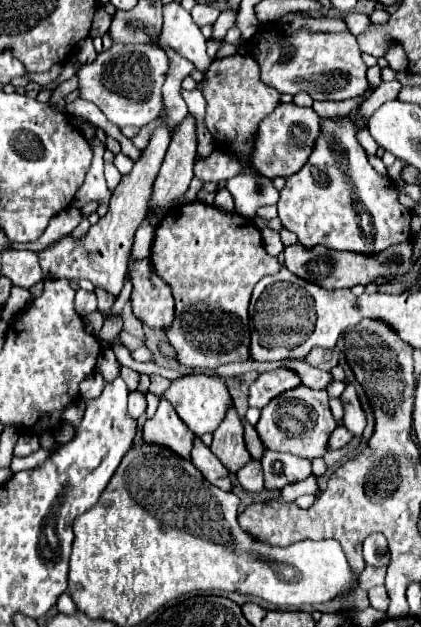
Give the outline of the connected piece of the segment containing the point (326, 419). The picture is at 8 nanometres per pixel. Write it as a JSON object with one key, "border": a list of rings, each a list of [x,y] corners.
{"border":[[[298,386],[294,390],[288,390],[286,394],[272,398],[272,402],[268,402],[262,408],[260,420],[254,428],[256,428],[266,450],[290,452],[300,458],[314,460],[314,458],[324,456],[324,452],[328,448],[330,434],[334,432],[336,426],[338,426],[338,422],[332,418],[332,412],[328,406],[328,392]]]}

